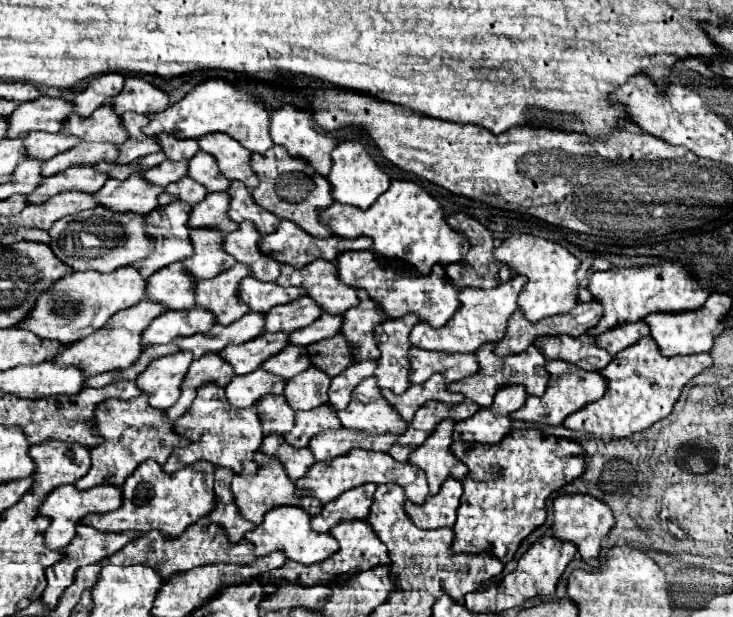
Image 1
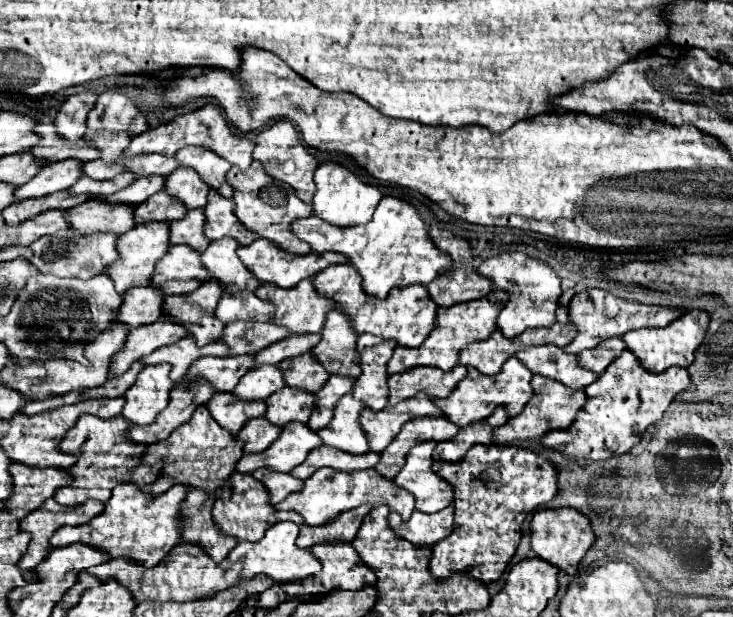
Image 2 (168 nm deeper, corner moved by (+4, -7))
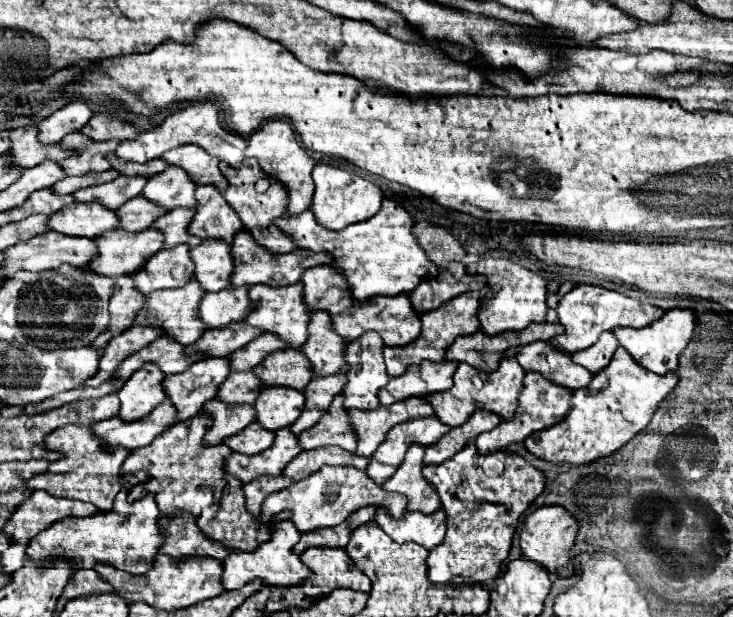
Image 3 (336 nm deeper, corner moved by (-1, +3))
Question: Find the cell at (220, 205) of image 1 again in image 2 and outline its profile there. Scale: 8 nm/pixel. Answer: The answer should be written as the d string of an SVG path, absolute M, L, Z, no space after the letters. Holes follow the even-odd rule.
M190 210L182 220L170 222L170 244L186 244L196 252L204 252L210 240L204 236L204 212Z

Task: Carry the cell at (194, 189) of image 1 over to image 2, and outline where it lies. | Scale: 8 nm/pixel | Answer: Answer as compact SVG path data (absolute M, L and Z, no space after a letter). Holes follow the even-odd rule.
M164 190L154 194L152 198L144 200L138 208L134 208L134 222L136 224L146 224L146 222L172 222L178 218L184 218L186 208L168 196Z

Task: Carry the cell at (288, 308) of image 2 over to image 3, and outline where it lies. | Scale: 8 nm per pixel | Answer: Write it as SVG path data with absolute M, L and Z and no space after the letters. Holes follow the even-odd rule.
M297 282L293 286L267 286L267 284L255 284L253 288L249 288L249 296L253 300L253 312L245 318L247 324L261 328L263 332L273 332L279 338L283 338L285 342L289 342L291 348L299 348L309 332L309 320L311 320L311 310L305 304L305 296L303 296L303 282Z

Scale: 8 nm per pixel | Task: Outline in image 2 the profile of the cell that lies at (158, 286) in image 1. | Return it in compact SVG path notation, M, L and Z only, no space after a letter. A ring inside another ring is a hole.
M152 286L132 288L122 298L124 302L120 306L120 314L116 316L116 320L122 324L136 328L136 326L152 324L162 316L164 298L158 288L152 288Z

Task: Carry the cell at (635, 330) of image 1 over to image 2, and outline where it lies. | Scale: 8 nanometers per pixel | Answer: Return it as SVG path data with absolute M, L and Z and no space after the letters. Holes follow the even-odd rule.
M608 338L604 342L600 342L600 346L580 352L578 354L578 362L586 370L602 374L608 368L608 364L624 352L624 348L626 346L624 346L624 342L620 342L620 338Z

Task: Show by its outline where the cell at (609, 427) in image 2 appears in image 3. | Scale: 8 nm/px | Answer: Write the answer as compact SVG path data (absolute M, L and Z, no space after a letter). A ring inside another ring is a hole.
M617 348L609 366L593 376L593 384L573 392L573 408L569 410L569 416L553 428L533 432L533 436L525 440L525 446L535 456L555 464L589 464L597 458L609 456L649 424L661 400L671 394L677 382L677 374L649 372L647 368L641 368L625 348Z

